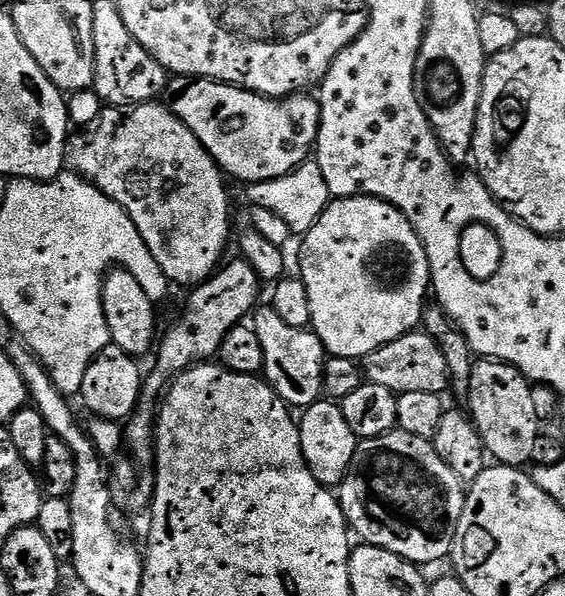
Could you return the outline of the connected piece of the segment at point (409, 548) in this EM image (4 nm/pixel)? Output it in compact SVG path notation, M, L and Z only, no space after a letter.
M399 428L378 437L364 438L357 446L345 480L339 486L339 500L345 520L354 530L362 529L369 533L363 537L364 544L386 549L418 567L426 567L444 557L446 560L452 554L457 543L457 528L463 515L465 495L463 483L455 471L443 463L432 440L404 433Z

